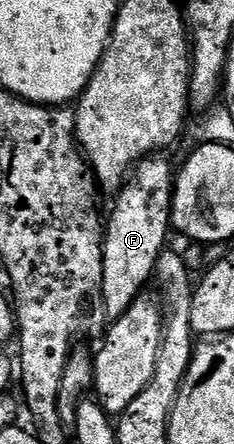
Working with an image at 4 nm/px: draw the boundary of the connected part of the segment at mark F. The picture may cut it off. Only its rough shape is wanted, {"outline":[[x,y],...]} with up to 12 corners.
{"outline":[[139,162],[102,242],[107,321],[155,279],[171,235],[175,173]]}

